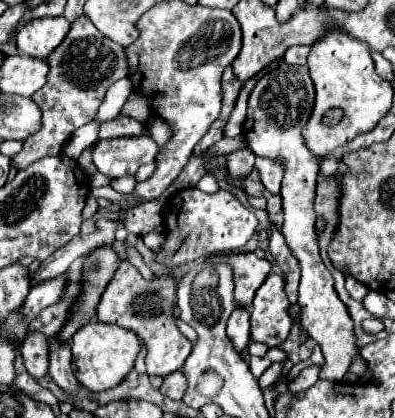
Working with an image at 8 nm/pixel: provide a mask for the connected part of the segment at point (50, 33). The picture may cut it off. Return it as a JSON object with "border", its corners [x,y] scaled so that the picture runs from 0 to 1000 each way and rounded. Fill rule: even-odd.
{"border":[[[76,45],[41,79],[46,127],[71,136],[116,141],[167,89],[177,74],[177,55],[152,45]]]}

